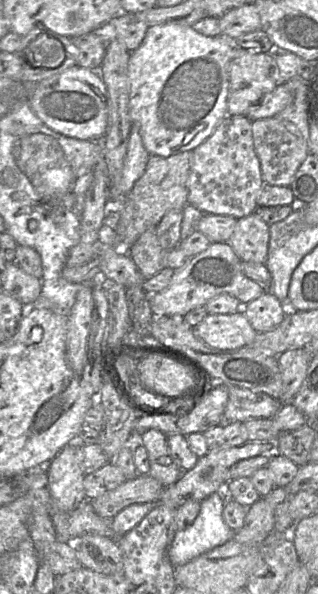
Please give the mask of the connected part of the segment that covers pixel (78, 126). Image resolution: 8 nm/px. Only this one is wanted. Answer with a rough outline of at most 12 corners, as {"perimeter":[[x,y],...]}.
{"perimeter":[[74,66],[25,82],[51,130],[103,140],[107,90],[98,70]]}

